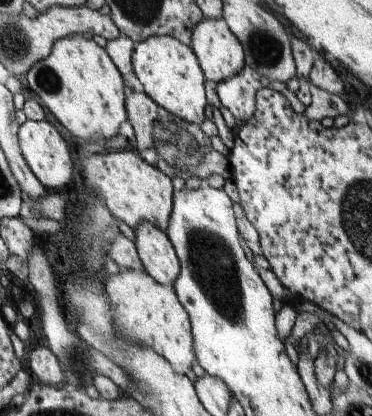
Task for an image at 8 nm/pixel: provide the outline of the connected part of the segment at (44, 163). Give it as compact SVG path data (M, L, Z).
M26 120L19 125L19 146L22 148L23 157L35 173L36 178L43 183L48 192L62 191L64 186L72 180L74 162L68 150L68 144L60 136L60 132L49 121Z

